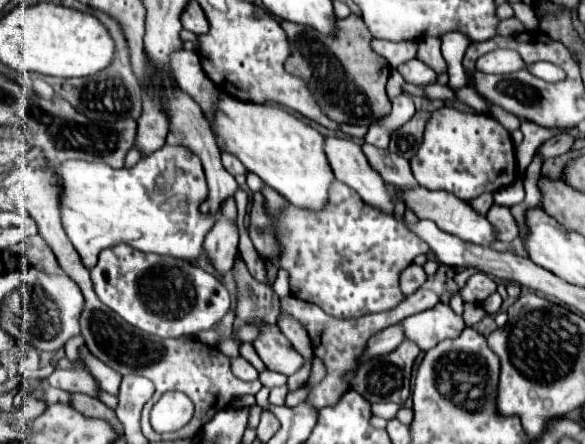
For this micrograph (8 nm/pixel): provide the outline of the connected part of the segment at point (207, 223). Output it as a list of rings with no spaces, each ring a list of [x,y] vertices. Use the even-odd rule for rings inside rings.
[[[165,145],[143,157],[133,167],[113,169],[101,161],[65,161],[51,169],[59,181],[61,223],[79,251],[87,269],[93,269],[97,255],[105,247],[119,243],[145,253],[195,259],[203,253],[203,237],[213,227],[213,217],[203,217],[199,205],[209,189],[201,161],[189,149]]]

